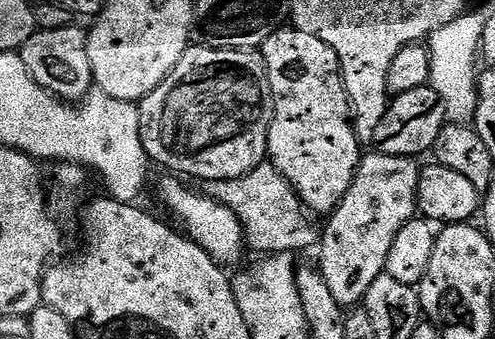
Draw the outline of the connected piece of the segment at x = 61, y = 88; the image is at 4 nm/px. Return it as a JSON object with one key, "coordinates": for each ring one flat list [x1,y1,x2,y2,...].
{"coordinates":[[63,25,60,29,40,28,21,47,21,56,31,77,48,93,68,102,75,103,93,89,87,33,75,25]]}

